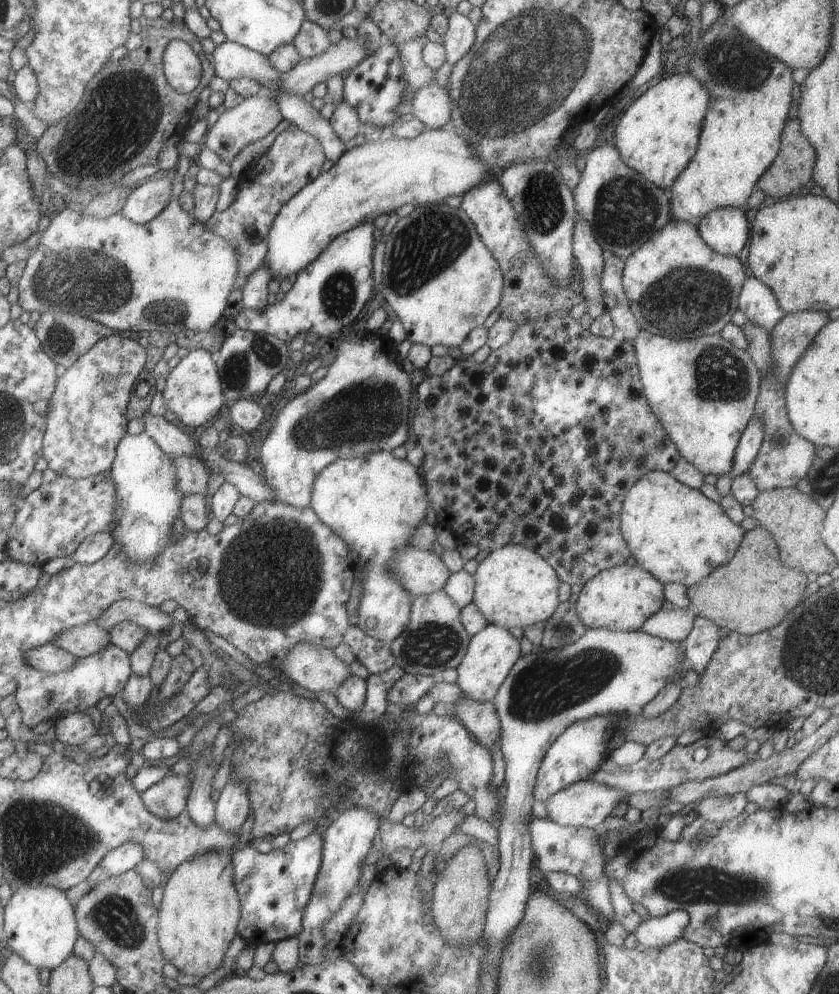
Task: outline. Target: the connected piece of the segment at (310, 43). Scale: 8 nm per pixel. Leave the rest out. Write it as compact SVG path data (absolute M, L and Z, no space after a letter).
M304 19L291 44L297 49L301 59L313 58L329 48L331 43L327 38L327 31Z

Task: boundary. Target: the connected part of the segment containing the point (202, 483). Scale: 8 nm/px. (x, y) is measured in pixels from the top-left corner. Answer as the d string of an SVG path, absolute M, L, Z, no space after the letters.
M197 456L171 457L175 468L175 486L181 494L203 494L207 492L209 470Z

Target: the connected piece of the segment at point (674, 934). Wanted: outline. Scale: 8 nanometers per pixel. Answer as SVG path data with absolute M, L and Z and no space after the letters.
M681 909L672 910L667 916L649 917L633 931L639 946L661 948L681 938L688 923L688 914Z

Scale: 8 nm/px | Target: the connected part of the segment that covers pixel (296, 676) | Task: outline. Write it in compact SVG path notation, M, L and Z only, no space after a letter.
M297 642L285 656L285 664L280 670L293 683L299 684L309 692L329 692L335 694L335 690L341 686L341 682L349 676L348 663L342 662L332 649L323 646L311 645L309 642Z

